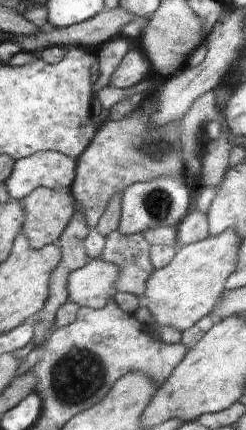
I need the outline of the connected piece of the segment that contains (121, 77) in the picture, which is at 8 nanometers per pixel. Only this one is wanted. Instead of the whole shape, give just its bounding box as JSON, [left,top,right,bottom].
[109,49,150,89]

